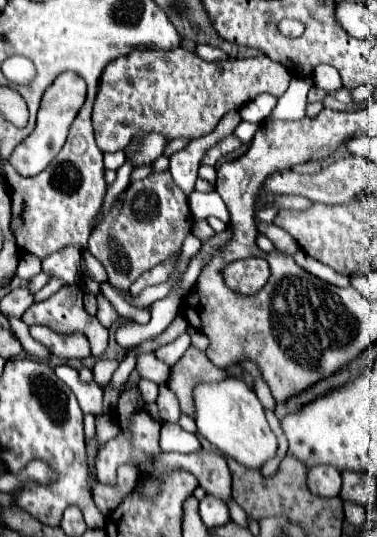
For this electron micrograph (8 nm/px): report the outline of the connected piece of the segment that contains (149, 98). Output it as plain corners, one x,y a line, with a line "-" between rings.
183,47
171,49
171,51
137,49
129,53
127,57
117,59
115,63
111,61
101,75
97,99
93,105
95,139
101,151
115,153
125,149
131,137
139,131
161,133
171,139
201,137
211,133
225,113
233,109
241,109
243,105
253,101
257,95
271,93
275,97
281,97
287,91
289,81
291,81
291,73
281,63
271,61
267,55
259,55
253,59
227,59
227,61
207,63

